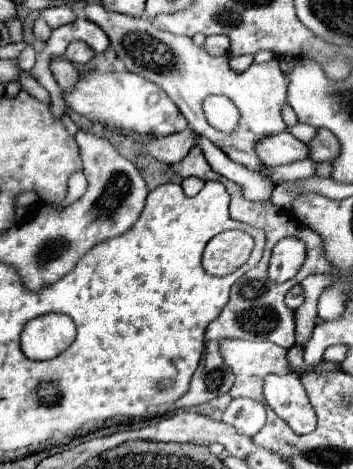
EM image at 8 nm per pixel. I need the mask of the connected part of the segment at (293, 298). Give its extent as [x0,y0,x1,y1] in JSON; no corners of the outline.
[284,286,304,310]

